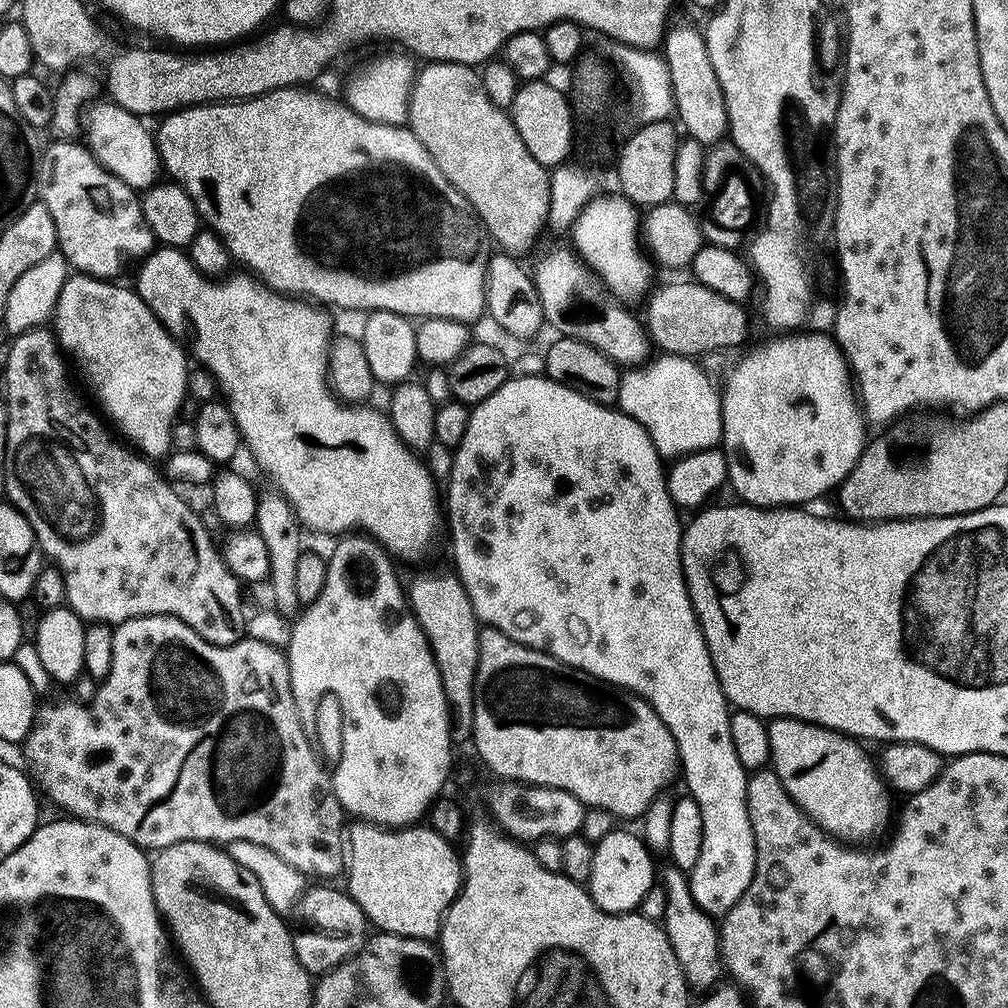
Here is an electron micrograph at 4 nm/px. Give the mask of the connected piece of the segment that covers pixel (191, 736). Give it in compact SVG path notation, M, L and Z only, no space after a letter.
M139 616L138 618L130 618L126 622L115 625L113 634L113 662L110 664L110 670L107 677L99 681L96 697L92 700L92 709L88 709L86 705L79 704L76 700L48 700L39 705L36 709L36 717L32 723L30 734L22 741L22 749L24 748L24 756L28 759L27 771L30 773L31 779L38 785L39 791L45 796L48 795L54 803L60 808L65 808L69 817L78 820L87 820L93 824L101 824L110 830L114 830L118 834L122 834L122 838L126 838L130 842L134 842L141 850L159 850L169 848L172 844L177 844L183 840L204 840L204 832L208 832L208 841L211 842L231 842L233 840L249 840L255 844L266 846L266 850L270 850L274 854L278 854L278 858L282 858L282 862L286 862L294 870L298 870L305 878L312 876L336 876L345 871L346 868L346 813L344 807L338 802L338 798L332 789L332 778L329 769L320 765L320 760L316 757L316 752L312 749L313 741L306 734L306 730L300 721L298 714L298 706L294 702L294 690L290 682L290 666L288 665L288 657L279 647L267 644L264 641L256 641L249 638L239 640L236 644L215 644L208 642L206 638L202 638L202 634L198 634L194 630L190 630L190 626L186 626L186 622L182 622L173 616Z

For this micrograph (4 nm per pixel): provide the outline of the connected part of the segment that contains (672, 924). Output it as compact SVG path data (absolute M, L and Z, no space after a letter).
M668 864L662 872L660 886L665 892L665 912L662 919L662 927L667 937L671 940L671 948L675 957L683 966L684 978L693 991L700 991L700 994L711 991L722 974L722 957L719 950L719 929L715 921L707 913L701 911L693 900L692 891L689 888L689 877L687 873L676 865Z

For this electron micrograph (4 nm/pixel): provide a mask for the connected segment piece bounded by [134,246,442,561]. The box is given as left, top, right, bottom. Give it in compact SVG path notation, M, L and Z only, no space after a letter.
M167 246L157 247L148 253L139 265L140 273L136 276L134 291L152 309L152 313L164 323L164 327L172 336L187 345L189 353L201 367L205 367L217 381L221 395L237 424L243 443L248 448L255 462L270 476L273 476L275 487L283 493L296 509L296 516L305 529L313 528L316 532L336 532L335 534L352 534L359 530L376 540L388 551L388 555L400 560L420 560L432 548L432 539L436 536L436 527L442 524L442 508L436 505L436 484L428 473L428 468L419 460L421 458L415 451L402 442L396 433L391 420L382 411L375 412L368 404L353 404L343 402L332 391L327 381L329 350L334 339L330 328L330 318L323 307L314 305L302 298L295 298L285 293L273 291L262 285L261 281L250 275L236 274L227 278L211 278L205 276L192 264L189 253L179 248Z

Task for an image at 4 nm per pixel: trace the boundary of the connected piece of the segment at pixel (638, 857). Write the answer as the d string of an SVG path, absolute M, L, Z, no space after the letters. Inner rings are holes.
M610 831L592 848L592 865L588 868L586 887L588 895L603 912L635 912L641 907L647 892L654 887L652 881L653 853L643 839L632 832Z

